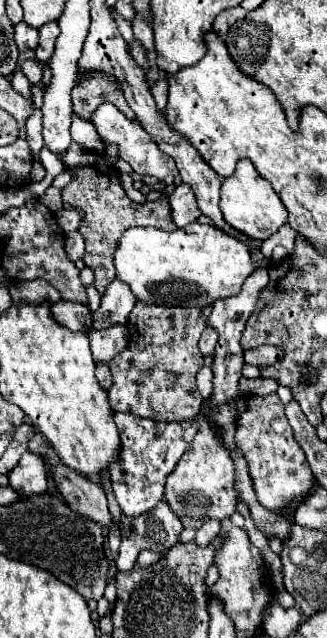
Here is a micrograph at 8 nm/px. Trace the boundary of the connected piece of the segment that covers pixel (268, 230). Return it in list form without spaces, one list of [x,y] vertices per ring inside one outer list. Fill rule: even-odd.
[[[240,160],[236,164],[236,172],[222,180],[220,188],[220,210],[224,214],[224,220],[238,230],[240,234],[254,238],[254,240],[266,240],[270,238],[284,222],[286,222],[286,208],[282,208],[282,202],[278,200],[278,194],[270,188],[270,182],[266,182],[256,168],[250,164],[250,160]]]

